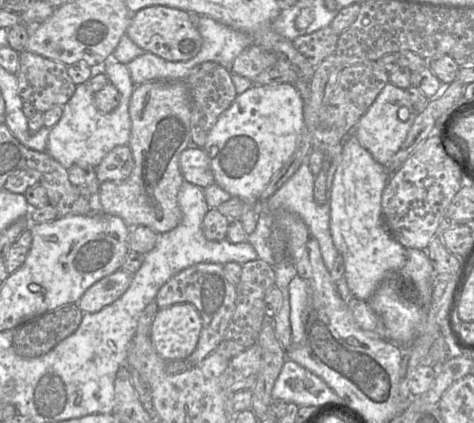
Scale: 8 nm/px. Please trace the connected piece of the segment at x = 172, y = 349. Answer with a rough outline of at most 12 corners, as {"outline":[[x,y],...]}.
{"outline":[[191,304],[161,308],[151,339],[165,361],[195,350],[202,319]]}

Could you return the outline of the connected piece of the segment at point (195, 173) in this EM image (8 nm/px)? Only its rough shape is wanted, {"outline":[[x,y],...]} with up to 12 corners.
{"outline":[[203,148],[185,149],[179,164],[185,181],[202,189],[215,183]]}

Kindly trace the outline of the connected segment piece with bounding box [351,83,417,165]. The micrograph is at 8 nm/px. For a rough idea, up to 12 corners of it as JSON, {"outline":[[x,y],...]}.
{"outline":[[388,83],[351,134],[386,165],[417,112]]}

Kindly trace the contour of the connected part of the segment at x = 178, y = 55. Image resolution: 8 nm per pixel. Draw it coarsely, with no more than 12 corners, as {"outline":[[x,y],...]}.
{"outline":[[162,5],[133,13],[126,35],[168,61],[202,47],[189,12]]}

